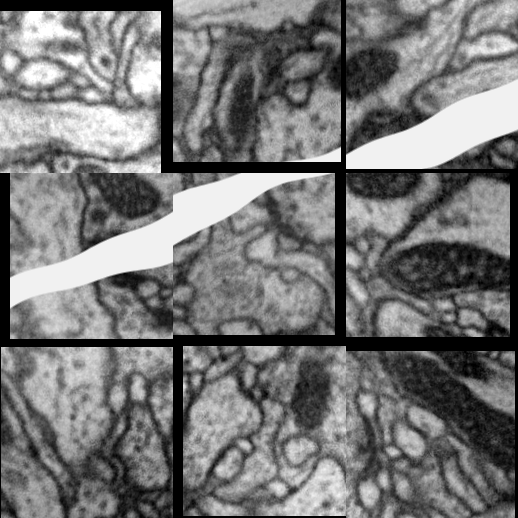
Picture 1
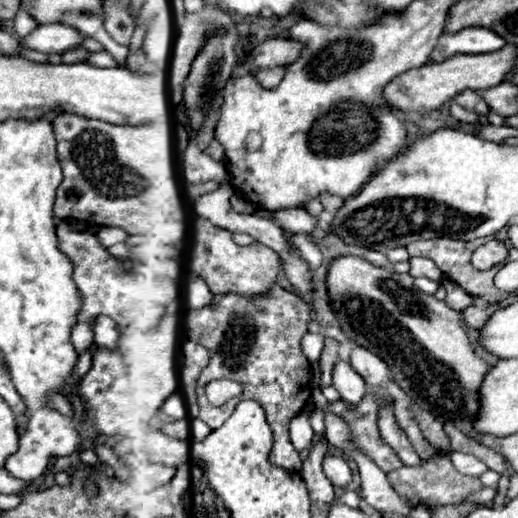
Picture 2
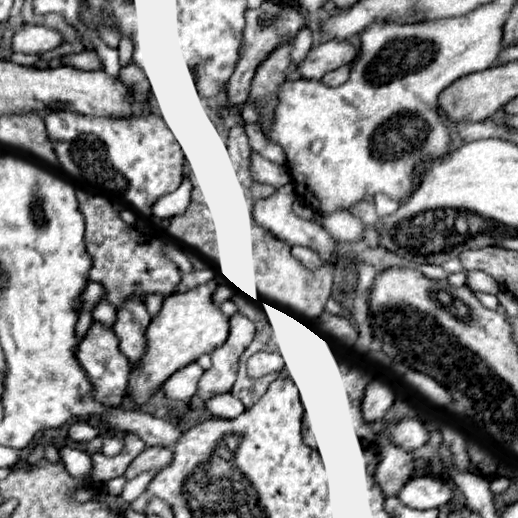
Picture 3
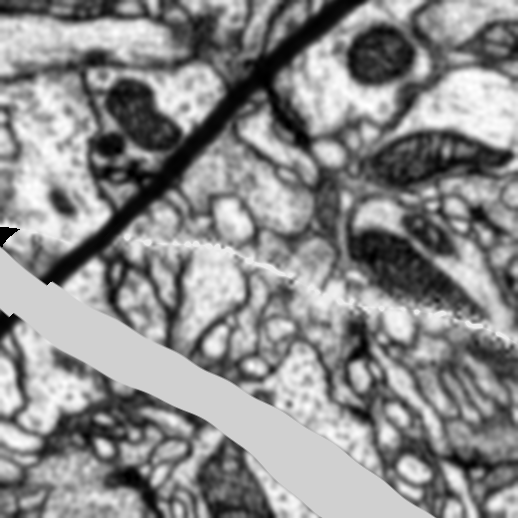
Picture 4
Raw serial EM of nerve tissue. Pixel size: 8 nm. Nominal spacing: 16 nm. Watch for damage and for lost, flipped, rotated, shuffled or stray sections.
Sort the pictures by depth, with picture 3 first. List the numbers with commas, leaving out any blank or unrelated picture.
3, 4, 2, 1

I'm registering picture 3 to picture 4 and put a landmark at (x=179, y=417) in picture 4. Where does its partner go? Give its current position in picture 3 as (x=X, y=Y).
(x=166, y=423)

